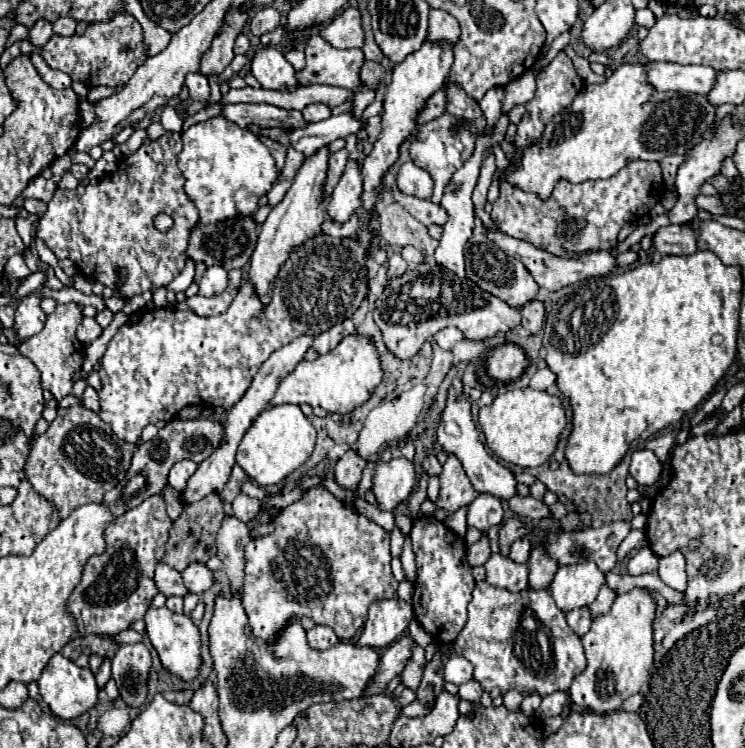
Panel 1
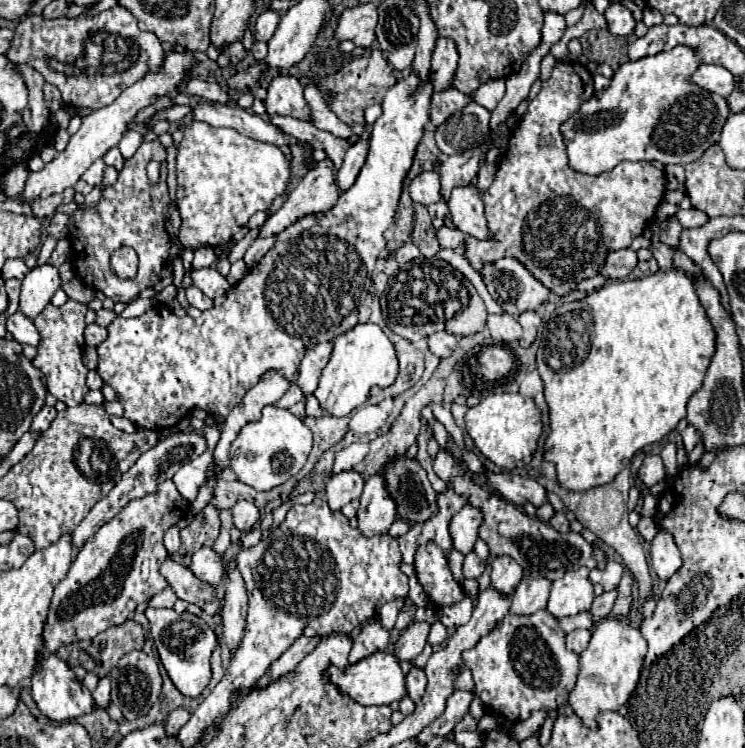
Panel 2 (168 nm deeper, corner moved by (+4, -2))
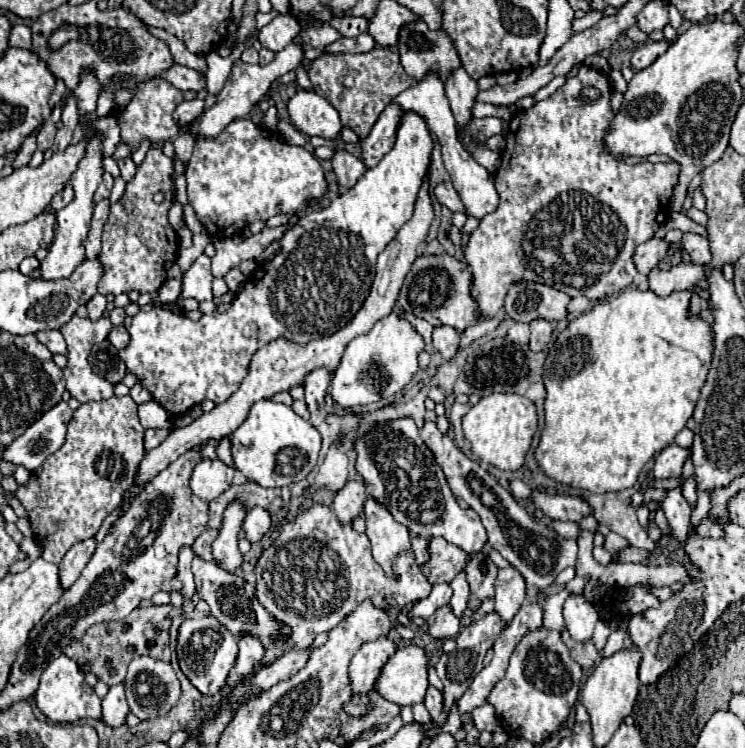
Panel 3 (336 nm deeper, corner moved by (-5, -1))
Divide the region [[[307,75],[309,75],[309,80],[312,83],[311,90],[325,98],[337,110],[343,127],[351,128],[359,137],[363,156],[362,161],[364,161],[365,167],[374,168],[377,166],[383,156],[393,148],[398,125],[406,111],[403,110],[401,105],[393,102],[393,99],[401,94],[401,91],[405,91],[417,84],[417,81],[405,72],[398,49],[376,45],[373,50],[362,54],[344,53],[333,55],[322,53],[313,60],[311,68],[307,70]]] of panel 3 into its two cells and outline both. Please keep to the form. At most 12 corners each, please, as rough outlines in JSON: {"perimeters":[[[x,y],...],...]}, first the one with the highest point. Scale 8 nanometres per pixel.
{"perimeters":[[[398,49],[322,53],[307,75],[360,141],[417,84]],[[391,101],[365,140],[362,161],[374,168],[390,152],[402,120]]]}

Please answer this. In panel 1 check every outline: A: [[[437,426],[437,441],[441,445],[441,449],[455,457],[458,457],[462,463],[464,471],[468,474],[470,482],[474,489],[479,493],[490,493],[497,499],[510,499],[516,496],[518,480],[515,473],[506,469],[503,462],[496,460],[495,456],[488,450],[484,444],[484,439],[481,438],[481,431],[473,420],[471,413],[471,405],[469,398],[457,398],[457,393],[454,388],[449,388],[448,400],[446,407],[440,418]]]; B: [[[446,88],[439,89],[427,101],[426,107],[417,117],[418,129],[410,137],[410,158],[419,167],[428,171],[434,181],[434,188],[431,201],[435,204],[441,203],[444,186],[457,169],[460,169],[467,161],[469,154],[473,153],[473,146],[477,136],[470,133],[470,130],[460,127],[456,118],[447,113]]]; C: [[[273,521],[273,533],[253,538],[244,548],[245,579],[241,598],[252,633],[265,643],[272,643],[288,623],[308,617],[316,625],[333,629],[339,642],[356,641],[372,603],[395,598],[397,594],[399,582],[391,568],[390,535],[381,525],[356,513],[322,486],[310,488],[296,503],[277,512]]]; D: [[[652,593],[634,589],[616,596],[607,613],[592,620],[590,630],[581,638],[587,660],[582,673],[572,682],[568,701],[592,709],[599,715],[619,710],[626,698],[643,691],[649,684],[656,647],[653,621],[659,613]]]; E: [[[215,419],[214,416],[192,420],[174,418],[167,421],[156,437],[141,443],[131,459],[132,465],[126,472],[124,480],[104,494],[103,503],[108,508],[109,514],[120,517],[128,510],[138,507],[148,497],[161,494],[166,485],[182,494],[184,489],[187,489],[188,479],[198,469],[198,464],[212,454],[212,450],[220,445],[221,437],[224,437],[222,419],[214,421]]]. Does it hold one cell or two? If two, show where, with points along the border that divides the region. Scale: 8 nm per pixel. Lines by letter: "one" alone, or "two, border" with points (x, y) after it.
A: one
B: two, border (446, 112), (432, 119), (418, 125)
C: one
D: one
E: two, border (197, 464), (193, 460), (188, 459), (178, 461), (168, 471), (168, 484)

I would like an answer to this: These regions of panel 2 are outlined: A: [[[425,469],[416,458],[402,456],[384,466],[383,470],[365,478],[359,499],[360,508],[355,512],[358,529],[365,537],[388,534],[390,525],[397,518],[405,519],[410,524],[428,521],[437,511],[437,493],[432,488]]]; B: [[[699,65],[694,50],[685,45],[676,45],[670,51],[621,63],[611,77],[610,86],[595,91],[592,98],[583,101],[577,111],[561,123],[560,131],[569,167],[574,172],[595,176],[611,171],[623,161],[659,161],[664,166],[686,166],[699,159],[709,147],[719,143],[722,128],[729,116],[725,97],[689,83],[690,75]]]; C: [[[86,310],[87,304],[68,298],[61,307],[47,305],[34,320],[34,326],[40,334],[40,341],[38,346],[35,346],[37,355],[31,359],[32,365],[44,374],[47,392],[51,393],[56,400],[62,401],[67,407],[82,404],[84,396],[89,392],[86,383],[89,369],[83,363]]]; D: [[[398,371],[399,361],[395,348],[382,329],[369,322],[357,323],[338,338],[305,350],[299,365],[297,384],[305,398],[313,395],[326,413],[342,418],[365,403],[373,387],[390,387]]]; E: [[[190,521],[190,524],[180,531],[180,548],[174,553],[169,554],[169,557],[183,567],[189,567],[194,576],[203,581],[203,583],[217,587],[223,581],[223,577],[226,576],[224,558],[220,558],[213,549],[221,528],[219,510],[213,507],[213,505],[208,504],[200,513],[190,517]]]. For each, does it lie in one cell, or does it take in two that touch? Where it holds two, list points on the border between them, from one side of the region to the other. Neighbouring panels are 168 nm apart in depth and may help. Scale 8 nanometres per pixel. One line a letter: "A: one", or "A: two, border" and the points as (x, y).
A: two, border (383, 470), (384, 482), (389, 495), (395, 502), (397, 517)
B: one
C: one
D: two, border (333, 340), (330, 356), (320, 371), (317, 386), (312, 392), (313, 394)
E: two, border (212, 548), (209, 546), (198, 548), (191, 555), (189, 566)

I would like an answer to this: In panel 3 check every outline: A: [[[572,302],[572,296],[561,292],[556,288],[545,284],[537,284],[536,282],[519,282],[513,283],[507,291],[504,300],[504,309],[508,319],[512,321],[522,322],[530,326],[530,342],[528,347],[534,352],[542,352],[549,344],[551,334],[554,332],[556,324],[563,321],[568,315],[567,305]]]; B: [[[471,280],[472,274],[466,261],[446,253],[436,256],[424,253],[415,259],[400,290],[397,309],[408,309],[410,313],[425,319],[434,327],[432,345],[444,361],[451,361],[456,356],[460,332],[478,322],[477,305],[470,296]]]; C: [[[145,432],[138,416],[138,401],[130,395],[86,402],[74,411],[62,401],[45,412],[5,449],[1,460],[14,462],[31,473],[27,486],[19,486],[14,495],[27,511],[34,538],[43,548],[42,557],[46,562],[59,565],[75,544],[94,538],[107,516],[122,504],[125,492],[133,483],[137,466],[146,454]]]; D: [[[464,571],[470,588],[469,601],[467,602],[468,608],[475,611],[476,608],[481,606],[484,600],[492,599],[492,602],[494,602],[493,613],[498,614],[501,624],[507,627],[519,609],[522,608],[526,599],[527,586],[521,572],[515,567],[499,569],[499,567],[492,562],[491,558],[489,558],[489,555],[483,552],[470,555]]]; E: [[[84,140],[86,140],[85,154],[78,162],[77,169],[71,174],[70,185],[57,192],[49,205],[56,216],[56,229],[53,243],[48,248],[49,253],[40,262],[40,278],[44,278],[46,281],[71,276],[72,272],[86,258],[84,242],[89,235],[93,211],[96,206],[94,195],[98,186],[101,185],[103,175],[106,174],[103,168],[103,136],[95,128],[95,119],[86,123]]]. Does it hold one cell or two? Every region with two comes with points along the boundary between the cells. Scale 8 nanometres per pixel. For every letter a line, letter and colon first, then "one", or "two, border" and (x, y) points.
A: two, border (529, 324), (538, 317), (547, 319), (555, 324)
B: two, border (434, 327), (437, 324), (451, 325), (459, 332)
C: two, border (74, 411), (68, 422), (63, 443), (31, 473)
D: two, border (500, 569), (497, 572), (493, 585), (492, 598)
E: two, border (70, 185), (73, 193), (70, 202), (60, 209), (53, 211)

